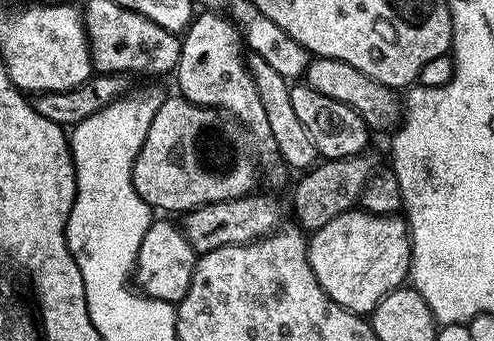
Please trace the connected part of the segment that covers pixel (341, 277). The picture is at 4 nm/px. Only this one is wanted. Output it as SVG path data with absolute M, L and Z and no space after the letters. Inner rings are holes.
M351 209L336 216L308 239L312 273L324 293L344 309L363 317L388 293L407 282L410 273L410 229L398 215L374 215Z

